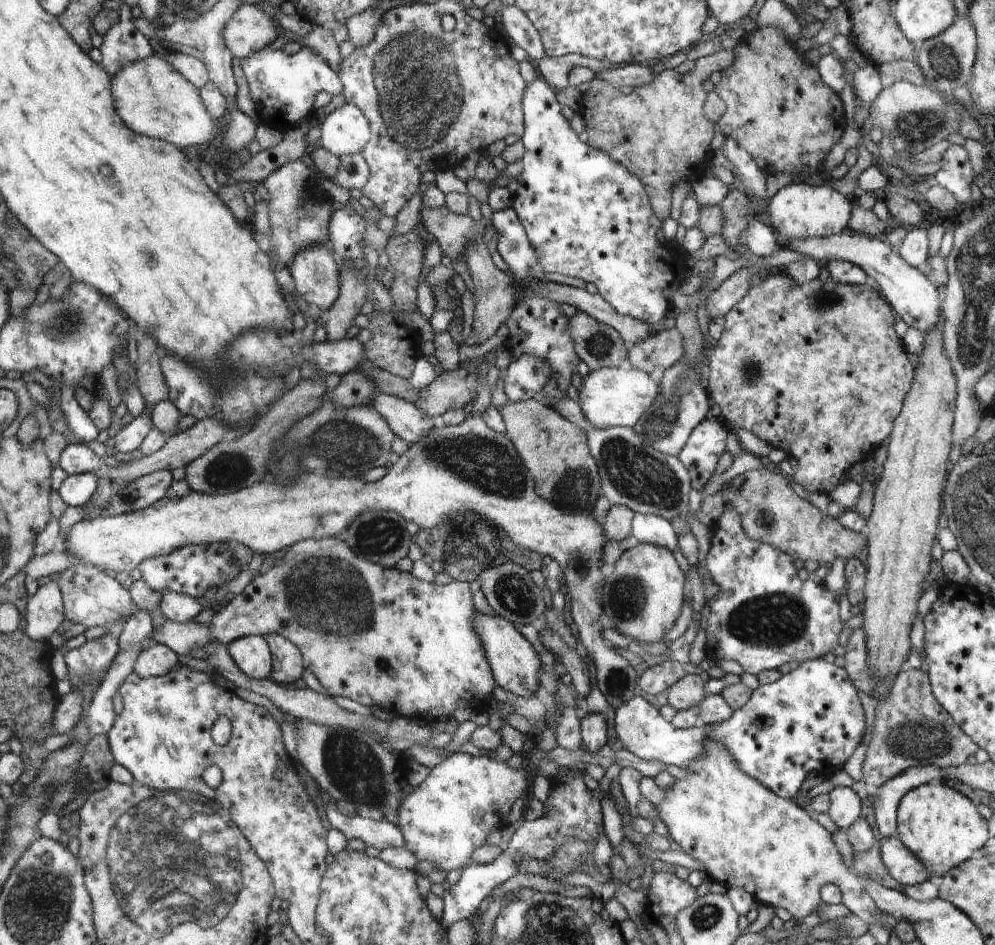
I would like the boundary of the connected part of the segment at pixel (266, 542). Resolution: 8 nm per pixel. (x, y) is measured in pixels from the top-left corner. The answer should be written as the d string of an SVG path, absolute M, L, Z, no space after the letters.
M479 410L470 414L458 425L435 426L430 434L426 434L426 438L411 444L410 448L399 457L387 470L386 475L376 482L362 482L357 477L332 480L332 478L320 478L312 472L302 472L294 478L290 486L284 486L284 488L264 478L260 482L247 486L244 490L229 495L209 495L200 491L191 491L187 496L166 497L149 510L82 520L69 531L66 546L61 548L64 551L67 549L82 563L116 573L130 573L140 568L144 560L152 556L166 556L166 554L172 554L174 550L180 550L192 544L222 544L222 542L236 541L250 548L252 552L262 555L274 554L298 541L336 536L344 528L348 528L362 512L368 512L368 510L396 512L405 521L416 522L419 528L434 528L442 520L462 518L466 511L474 517L481 517L484 521L492 522L508 534L516 546L528 548L543 556L550 556L558 562L564 572L563 580L566 581L571 596L571 614L575 622L574 627L578 629L575 632L576 636L577 638L580 636L580 642L596 664L598 690L602 692L614 710L618 710L622 704L634 698L639 678L636 671L616 650L608 648L602 638L602 624L600 624L602 608L596 600L598 598L596 582L600 582L602 578L600 576L600 526L596 524L592 514L576 514L576 512L564 510L556 506L554 502L548 502L546 498L536 494L532 476L514 443L505 433L492 430L484 422L483 414Z

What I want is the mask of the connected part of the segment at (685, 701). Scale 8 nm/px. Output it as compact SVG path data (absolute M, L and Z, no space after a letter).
M686 674L684 678L666 690L667 700L665 704L672 706L677 711L699 705L706 697L704 683L697 674Z

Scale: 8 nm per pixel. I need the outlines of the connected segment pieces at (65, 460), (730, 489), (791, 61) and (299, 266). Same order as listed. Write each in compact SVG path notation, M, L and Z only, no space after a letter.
M74 442L62 454L61 468L68 472L69 475L84 474L98 474L102 468L104 460L98 456L90 446L82 442Z
M762 465L733 479L721 488L723 502L725 506L734 508L748 538L770 544L784 551L792 560L814 560L825 566L831 566L836 558L848 559L866 553L867 536L844 528L837 518L824 514L810 501L802 500L788 486L784 476Z
M772 26L757 27L747 32L744 40L732 52L734 62L722 72L721 80L715 85L715 91L722 97L727 108L718 119L724 135L734 138L738 146L751 154L756 166L767 175L776 172L814 174L822 166L828 150L842 138L846 124L844 114L840 114L838 108L830 104L828 88L820 80L817 65L810 62L805 54L798 52L780 28Z
M312 244L308 250L298 250L290 272L298 294L320 310L328 310L338 300L338 264L326 244Z

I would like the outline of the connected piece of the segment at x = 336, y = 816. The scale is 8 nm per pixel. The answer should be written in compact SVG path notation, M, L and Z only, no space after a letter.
M324 798L326 818L328 818L330 826L340 830L346 838L361 838L366 846L374 846L378 850L384 850L390 846L405 846L403 834L394 823L374 821L362 818L358 814L356 816L344 816L338 812L333 800Z

